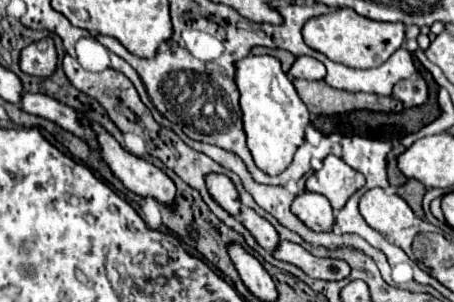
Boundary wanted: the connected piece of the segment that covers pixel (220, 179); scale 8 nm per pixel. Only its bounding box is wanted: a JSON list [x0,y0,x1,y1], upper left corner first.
[205,173,239,217]

